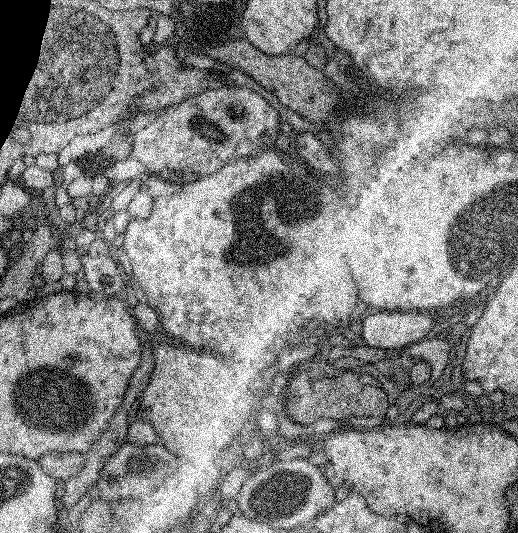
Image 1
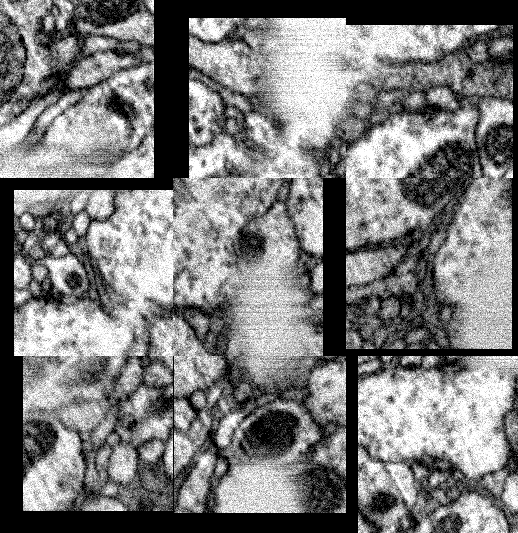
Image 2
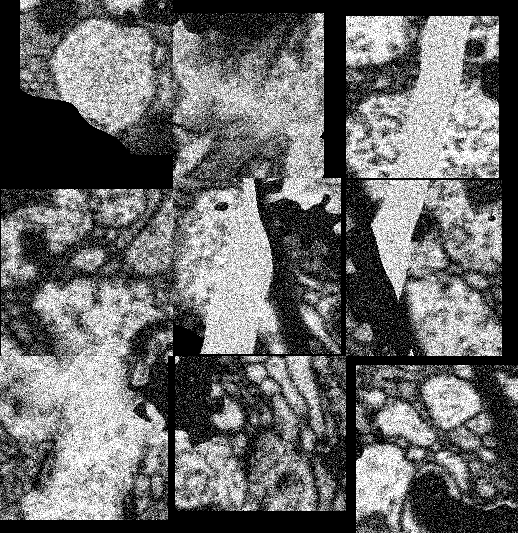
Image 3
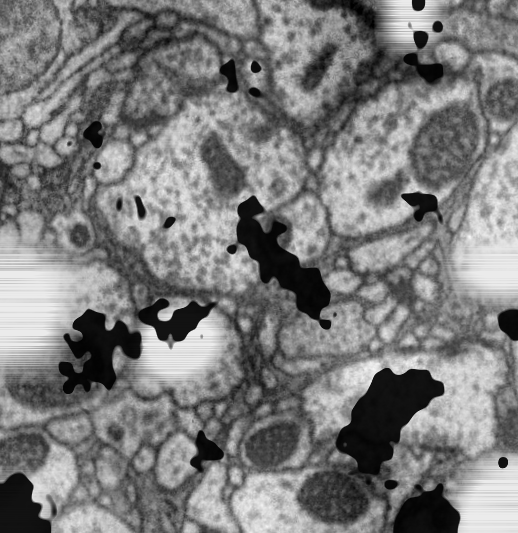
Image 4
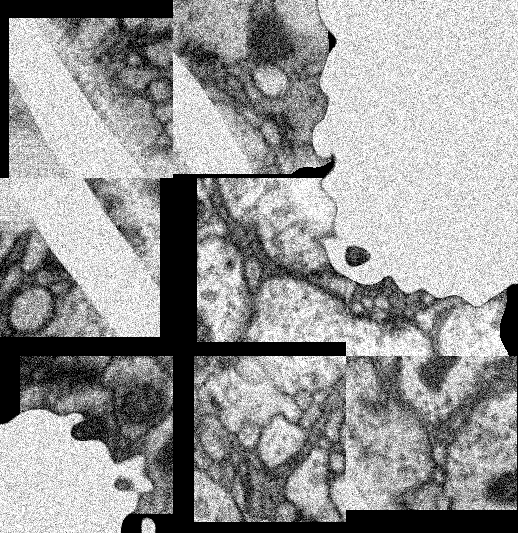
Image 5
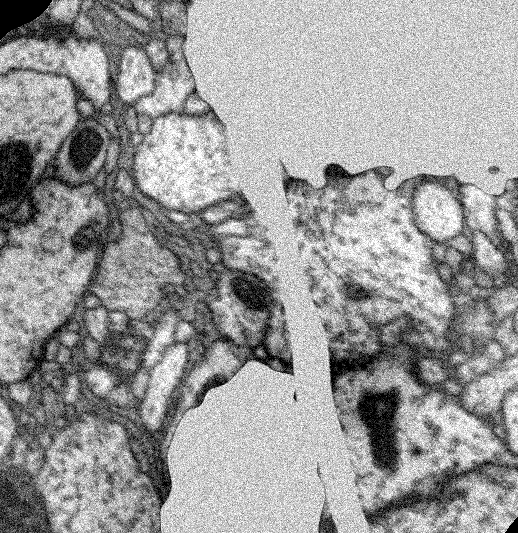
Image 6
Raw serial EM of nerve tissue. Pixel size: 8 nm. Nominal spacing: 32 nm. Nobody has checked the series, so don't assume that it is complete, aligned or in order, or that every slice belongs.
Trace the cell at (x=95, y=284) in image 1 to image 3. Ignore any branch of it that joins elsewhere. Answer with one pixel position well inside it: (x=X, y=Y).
(x=479, y=44)

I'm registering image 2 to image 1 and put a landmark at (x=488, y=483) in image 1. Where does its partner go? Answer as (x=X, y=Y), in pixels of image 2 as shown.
(x=487, y=416)

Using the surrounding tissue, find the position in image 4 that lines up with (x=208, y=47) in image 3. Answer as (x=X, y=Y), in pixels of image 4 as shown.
(x=400, y=73)

